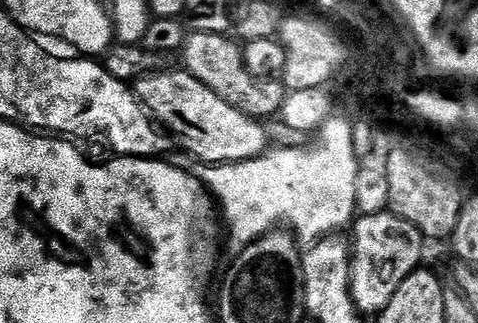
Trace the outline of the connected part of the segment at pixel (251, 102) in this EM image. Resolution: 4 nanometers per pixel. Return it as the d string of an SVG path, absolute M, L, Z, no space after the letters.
M199 30L187 35L187 38L183 42L181 39L180 42L181 65L189 74L196 76L200 84L206 84L208 88L212 88L212 92L216 92L220 100L226 100L228 104L232 104L232 108L249 114L251 118L270 120L279 113L281 103L288 93L286 87L277 77L252 76L252 72L248 72L242 59L242 46L233 37Z

